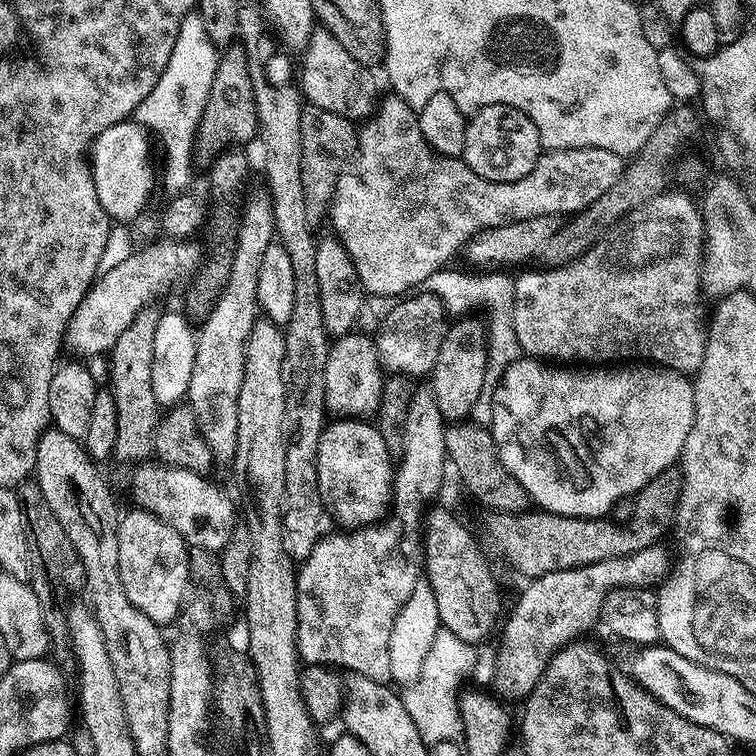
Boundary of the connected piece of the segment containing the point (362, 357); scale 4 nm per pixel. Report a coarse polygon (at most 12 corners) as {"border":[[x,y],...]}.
{"border":[[371,335],[328,349],[326,406],[340,418],[379,413],[385,373]]}

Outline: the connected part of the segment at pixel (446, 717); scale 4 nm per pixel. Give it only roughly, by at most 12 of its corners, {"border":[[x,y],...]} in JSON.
{"border":[[440,630],[406,714],[429,746],[464,735],[460,698],[475,647]]}

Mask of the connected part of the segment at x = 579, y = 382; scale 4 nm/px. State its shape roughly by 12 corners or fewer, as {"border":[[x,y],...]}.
{"border":[[514,361],[490,431],[537,509],[607,517],[679,461],[692,380]]}

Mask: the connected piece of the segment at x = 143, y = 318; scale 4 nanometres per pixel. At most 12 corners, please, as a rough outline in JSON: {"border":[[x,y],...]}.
{"border":[[149,306],[114,342],[110,391],[117,457],[153,455],[158,405]]}

